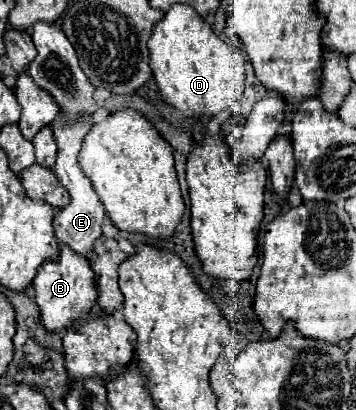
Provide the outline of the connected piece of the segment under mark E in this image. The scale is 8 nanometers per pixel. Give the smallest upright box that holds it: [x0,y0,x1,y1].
[50,112,104,256]

